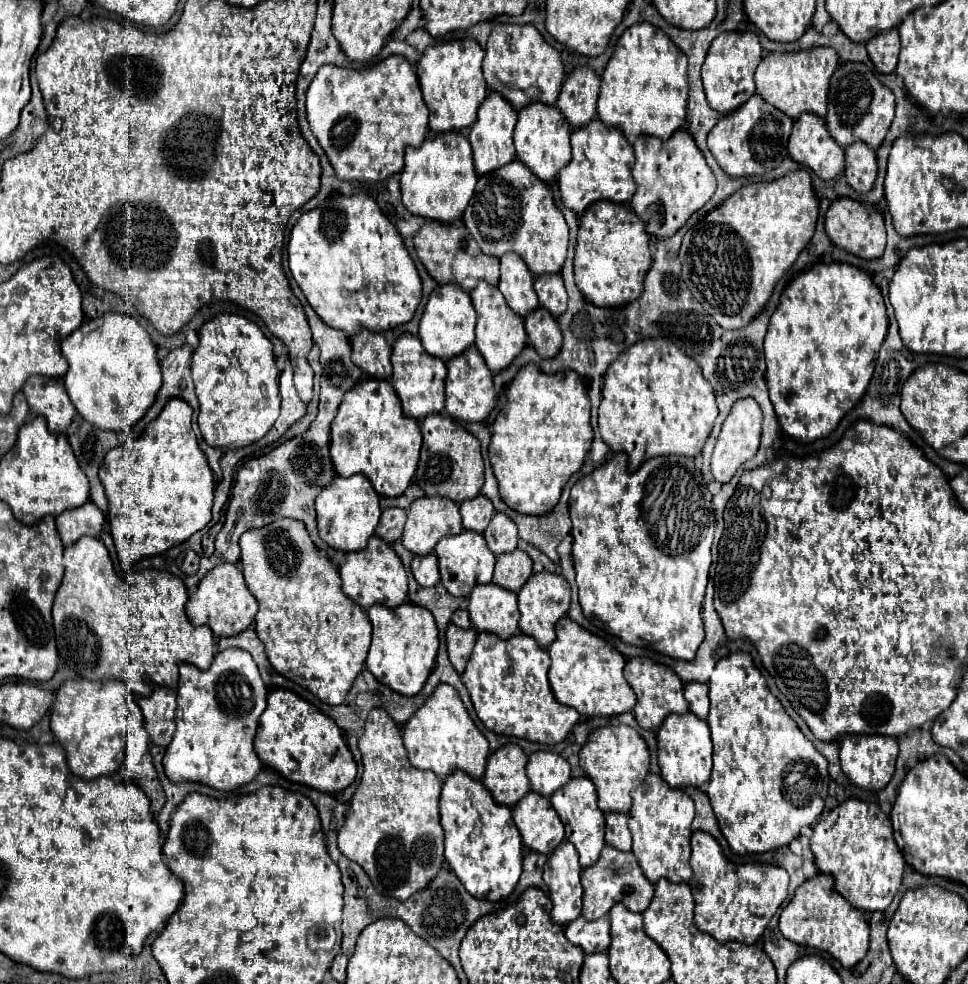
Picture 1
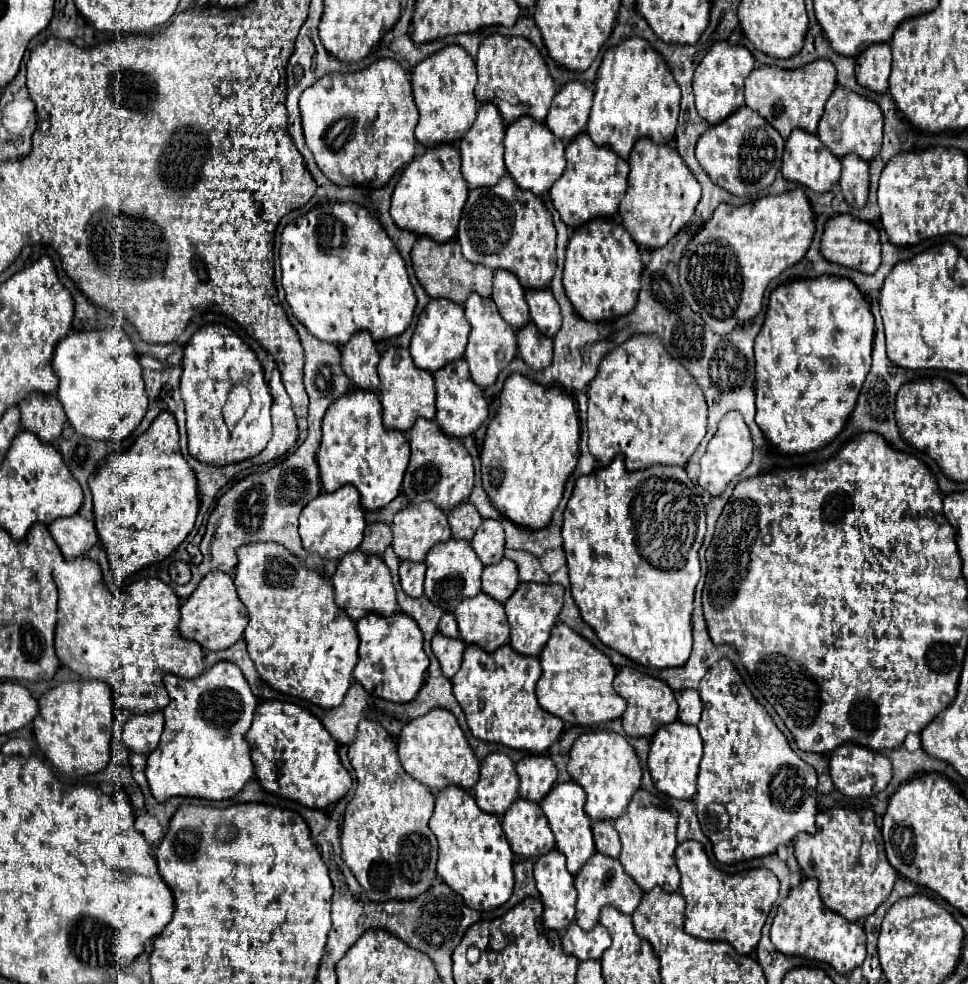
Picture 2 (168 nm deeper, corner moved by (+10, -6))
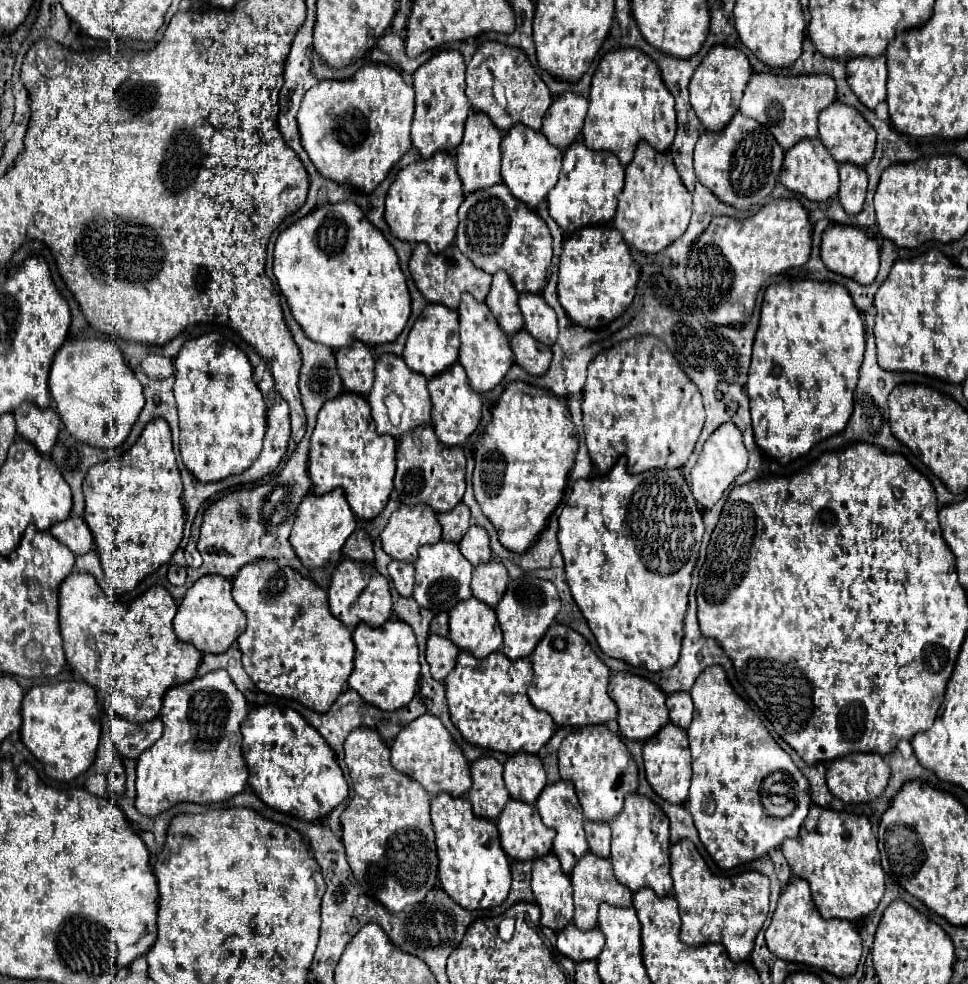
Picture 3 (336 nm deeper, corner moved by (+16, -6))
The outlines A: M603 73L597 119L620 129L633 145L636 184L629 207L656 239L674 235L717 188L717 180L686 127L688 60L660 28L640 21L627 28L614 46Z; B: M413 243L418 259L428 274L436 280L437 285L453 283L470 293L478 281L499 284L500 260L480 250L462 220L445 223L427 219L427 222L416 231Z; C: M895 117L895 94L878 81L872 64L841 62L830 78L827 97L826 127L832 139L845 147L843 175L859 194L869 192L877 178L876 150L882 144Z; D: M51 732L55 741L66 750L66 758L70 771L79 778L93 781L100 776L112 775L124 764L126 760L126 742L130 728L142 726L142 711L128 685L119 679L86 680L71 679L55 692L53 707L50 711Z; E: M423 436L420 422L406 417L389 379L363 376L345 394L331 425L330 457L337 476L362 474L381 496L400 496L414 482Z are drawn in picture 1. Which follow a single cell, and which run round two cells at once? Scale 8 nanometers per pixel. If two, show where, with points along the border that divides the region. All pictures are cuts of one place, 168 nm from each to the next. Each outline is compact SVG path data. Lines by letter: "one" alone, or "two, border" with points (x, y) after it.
A: two, border (685, 126), (680, 126), (664, 140), (655, 135), (640, 134), (633, 141), (633, 145)
B: one
C: two, border (845, 147), (854, 141), (864, 141), (875, 151)
D: one
E: one

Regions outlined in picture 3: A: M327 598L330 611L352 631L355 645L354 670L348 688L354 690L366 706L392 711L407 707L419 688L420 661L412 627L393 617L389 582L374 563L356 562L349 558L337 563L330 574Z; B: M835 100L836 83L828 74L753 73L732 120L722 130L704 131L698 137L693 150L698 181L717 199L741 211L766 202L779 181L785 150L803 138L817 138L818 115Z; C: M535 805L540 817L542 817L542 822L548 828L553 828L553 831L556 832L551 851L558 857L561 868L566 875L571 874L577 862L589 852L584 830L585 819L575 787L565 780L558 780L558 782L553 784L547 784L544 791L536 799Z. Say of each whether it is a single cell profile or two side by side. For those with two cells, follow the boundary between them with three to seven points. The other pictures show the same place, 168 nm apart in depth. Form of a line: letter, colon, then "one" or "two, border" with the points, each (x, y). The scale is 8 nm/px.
A: two, border (392, 617), (377, 626), (360, 621), (352, 629)
B: two, border (739, 111), (763, 125), (784, 151)
C: one

